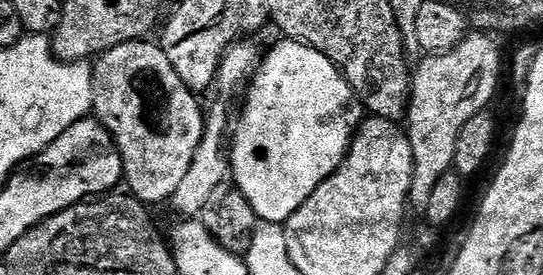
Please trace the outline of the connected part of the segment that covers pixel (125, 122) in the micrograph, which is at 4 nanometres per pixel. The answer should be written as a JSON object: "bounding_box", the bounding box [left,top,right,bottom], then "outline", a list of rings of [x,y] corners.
{"bounding_box":[92,41,206,207],"outline":[[[154,41],[125,43],[108,49],[97,56],[93,64],[92,93],[94,94],[93,114],[98,122],[105,125],[113,137],[122,158],[122,173],[129,194],[154,207],[156,203],[169,202],[176,193],[180,181],[192,169],[192,159],[196,157],[196,149],[200,149],[202,134],[206,128],[204,107],[198,104],[199,96],[176,77],[176,69],[172,69],[172,61],[162,52],[161,46]]]}

